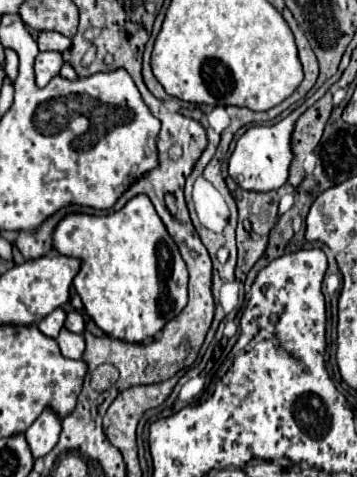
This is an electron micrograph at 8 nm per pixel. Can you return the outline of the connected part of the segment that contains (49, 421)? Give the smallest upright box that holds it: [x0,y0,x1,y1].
[25,409,61,459]

